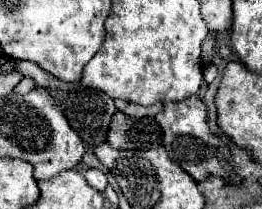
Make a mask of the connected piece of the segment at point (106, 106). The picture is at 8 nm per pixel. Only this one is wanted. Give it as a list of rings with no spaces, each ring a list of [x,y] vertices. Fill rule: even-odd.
[[[17,61],[17,71],[21,75],[29,75],[35,79],[35,87],[49,87],[51,95],[63,103],[61,107],[65,109],[67,113],[67,121],[71,123],[71,127],[79,133],[79,137],[87,143],[87,147],[95,147],[95,145],[103,145],[107,143],[107,131],[109,131],[109,123],[115,115],[115,105],[113,105],[113,99],[107,97],[103,91],[89,91],[89,89],[83,89],[79,91],[79,83],[63,83],[61,79],[49,75],[47,71],[43,71],[41,67],[37,67],[35,63],[29,63],[29,61]]]

